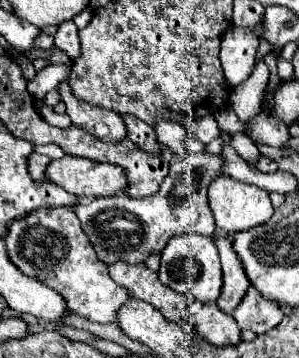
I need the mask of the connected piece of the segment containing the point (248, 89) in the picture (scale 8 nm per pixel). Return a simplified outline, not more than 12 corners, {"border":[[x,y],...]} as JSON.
{"border":[[258,61],[228,101],[240,119],[260,113],[260,97],[270,71]]}

